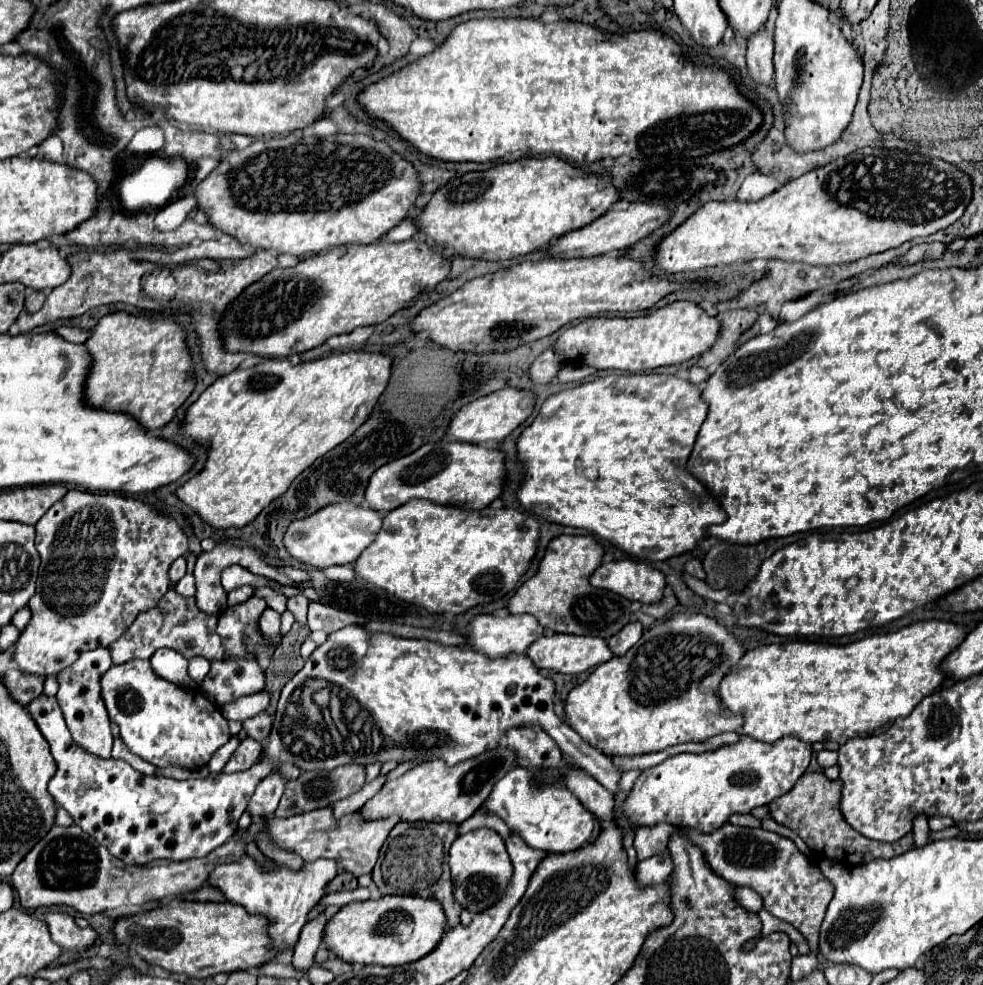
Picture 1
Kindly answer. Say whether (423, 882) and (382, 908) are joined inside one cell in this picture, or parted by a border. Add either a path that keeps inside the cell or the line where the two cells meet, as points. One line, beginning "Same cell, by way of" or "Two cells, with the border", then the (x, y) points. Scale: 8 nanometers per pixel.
Two cells, with the border (382, 896), (414, 895), (424, 897), (425, 899), (436, 899), (443, 906), (447, 916), (448, 928)

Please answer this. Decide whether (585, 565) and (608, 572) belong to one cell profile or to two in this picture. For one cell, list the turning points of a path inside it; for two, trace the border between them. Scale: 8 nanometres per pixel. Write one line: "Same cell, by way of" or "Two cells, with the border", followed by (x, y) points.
Two cells, with the border (605, 562), (596, 570), (596, 573), (593, 573), (593, 576), (589, 579), (590, 584), (593, 587), (617, 593), (617, 595), (622, 597)

